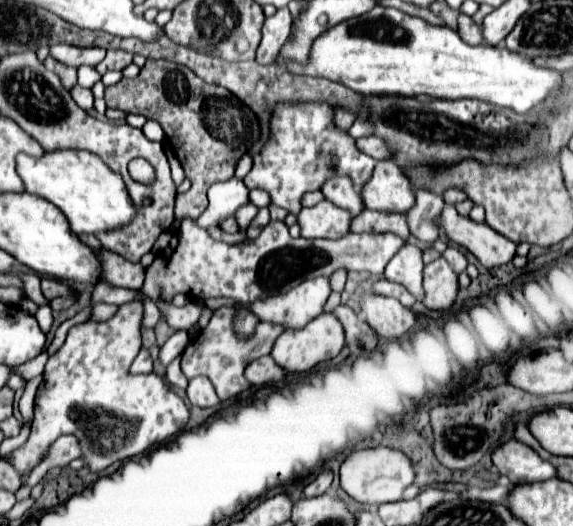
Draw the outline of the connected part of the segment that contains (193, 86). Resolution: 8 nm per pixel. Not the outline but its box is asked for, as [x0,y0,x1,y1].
[104,58,260,220]

